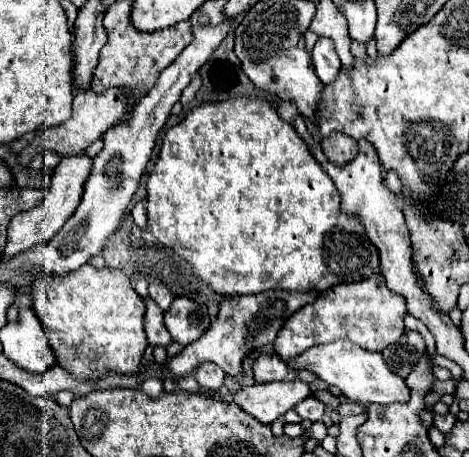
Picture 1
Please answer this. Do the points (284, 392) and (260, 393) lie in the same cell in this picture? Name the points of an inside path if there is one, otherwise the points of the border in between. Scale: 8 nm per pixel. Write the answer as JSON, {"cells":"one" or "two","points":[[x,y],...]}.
{"cells":"one","points":[[272,392]]}

